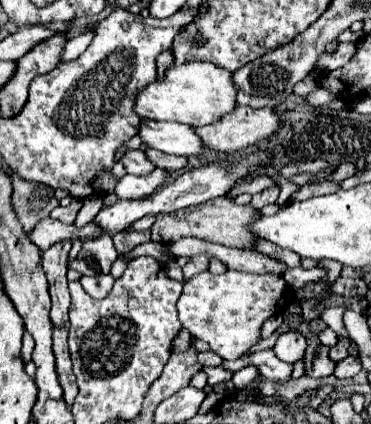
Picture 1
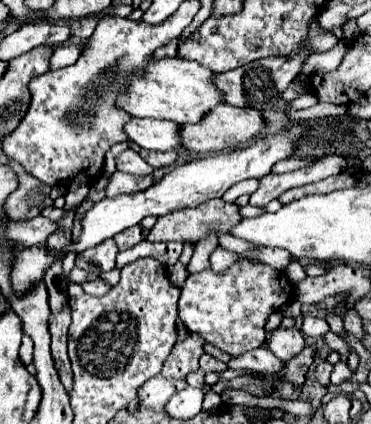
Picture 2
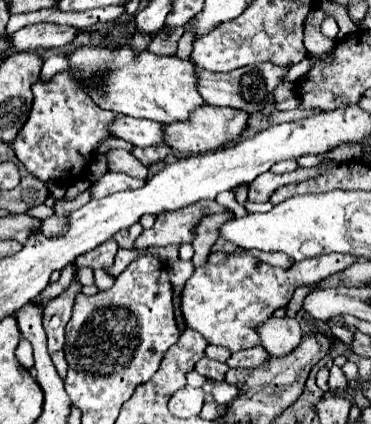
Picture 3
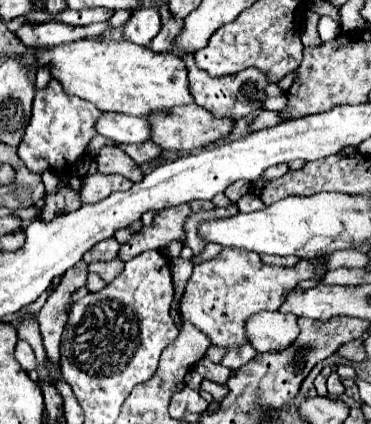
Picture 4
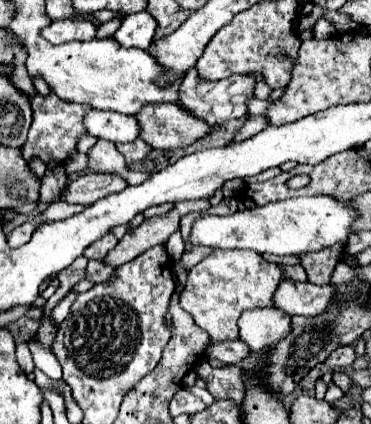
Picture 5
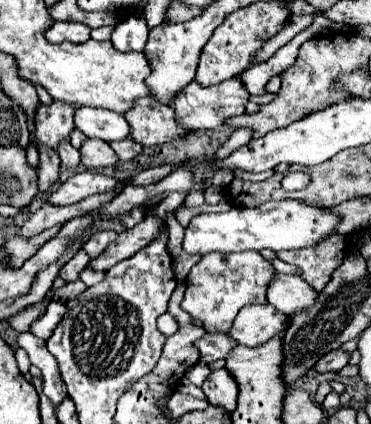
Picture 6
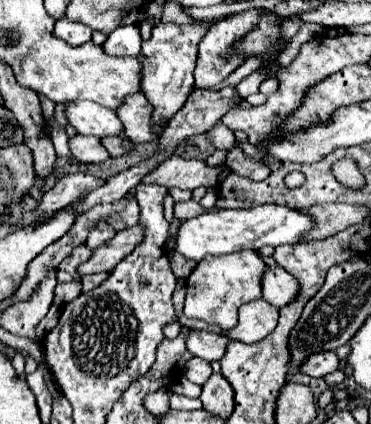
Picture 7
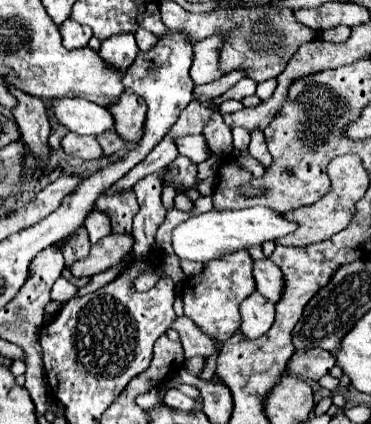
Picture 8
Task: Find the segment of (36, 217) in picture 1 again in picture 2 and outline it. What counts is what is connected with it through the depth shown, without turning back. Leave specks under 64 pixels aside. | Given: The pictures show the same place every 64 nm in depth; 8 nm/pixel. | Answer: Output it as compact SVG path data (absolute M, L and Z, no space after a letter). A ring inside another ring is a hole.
M14 164L14 172L18 176L18 188L6 200L8 214L12 214L12 218L18 222L32 220L40 216L44 208L54 204L50 198L52 188L48 188L48 184L40 184L40 180L32 180L32 176L26 176L20 164Z

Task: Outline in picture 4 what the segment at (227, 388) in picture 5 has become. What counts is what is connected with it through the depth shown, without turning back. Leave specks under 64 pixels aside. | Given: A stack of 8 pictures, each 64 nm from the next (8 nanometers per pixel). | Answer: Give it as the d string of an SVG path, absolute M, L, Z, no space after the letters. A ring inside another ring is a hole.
M202 358L202 360L196 364L194 370L196 370L200 376L204 376L206 380L212 380L212 382L218 382L218 384L226 384L226 380L228 380L228 376L230 376L230 372L232 372L232 370L228 370L228 368L222 366L222 364L210 362L208 358Z

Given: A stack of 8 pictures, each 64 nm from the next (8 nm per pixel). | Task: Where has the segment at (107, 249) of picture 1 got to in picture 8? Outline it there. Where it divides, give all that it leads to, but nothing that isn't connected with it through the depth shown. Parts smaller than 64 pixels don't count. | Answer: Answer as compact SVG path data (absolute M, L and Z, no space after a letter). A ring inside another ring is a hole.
M92 212L92 216L88 216L88 220L84 222L84 226L86 226L86 230L88 230L88 236L90 236L90 242L92 242L92 244L96 244L96 242L102 240L104 236L110 236L110 234L112 234L108 216L98 214L98 212Z

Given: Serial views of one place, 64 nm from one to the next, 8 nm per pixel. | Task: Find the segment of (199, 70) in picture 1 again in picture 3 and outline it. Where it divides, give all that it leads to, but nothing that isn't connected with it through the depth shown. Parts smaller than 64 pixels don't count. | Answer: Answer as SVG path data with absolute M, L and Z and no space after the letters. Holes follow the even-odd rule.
M83 45L78 50L68 52L70 68L84 78L84 82L94 82L104 88L106 96L100 98L100 106L126 116L140 116L158 120L164 124L188 120L196 108L204 106L206 100L198 92L198 70L190 60L178 56L156 56L152 52L134 54L130 48L102 48Z

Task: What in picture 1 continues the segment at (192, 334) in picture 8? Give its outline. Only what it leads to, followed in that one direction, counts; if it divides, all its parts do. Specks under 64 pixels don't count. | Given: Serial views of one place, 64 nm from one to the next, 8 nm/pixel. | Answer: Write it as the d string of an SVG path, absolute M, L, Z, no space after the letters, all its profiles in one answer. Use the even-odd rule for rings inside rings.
M262 350L262 352L254 352L250 356L244 356L244 358L238 358L238 360L224 360L222 362L222 368L230 370L230 372L236 372L248 364L254 364L258 366L260 374L268 380L274 380L274 382L288 382L292 378L292 364L288 362L282 362L272 350Z

